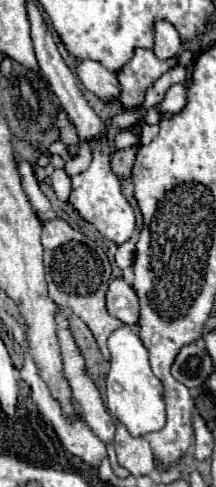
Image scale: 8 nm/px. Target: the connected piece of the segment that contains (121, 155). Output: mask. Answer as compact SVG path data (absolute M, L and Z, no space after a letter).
M133 145L133 147L129 147L129 149L117 149L117 151L113 151L111 169L113 169L113 173L115 173L121 181L127 179L127 177L131 177L131 167L133 167L137 149L139 149L139 145Z

